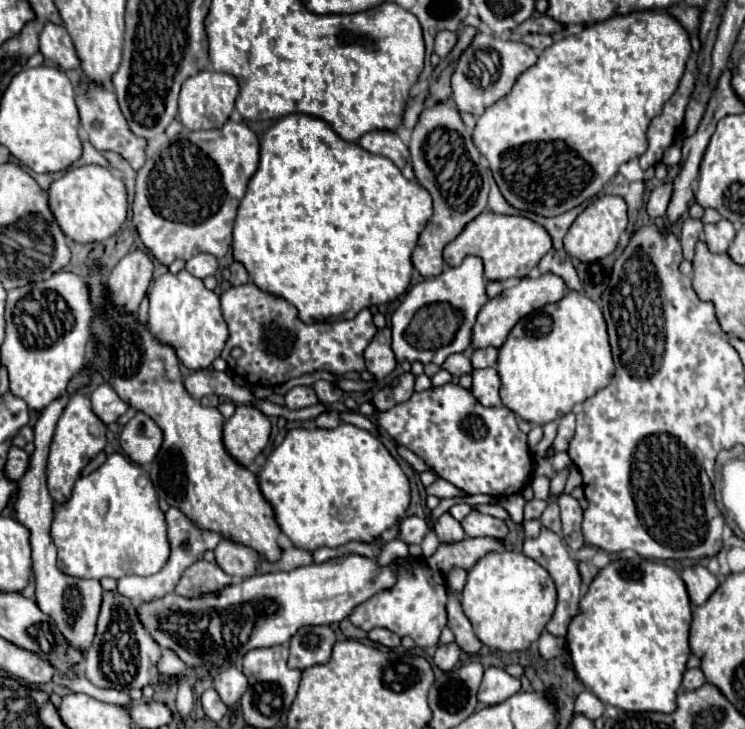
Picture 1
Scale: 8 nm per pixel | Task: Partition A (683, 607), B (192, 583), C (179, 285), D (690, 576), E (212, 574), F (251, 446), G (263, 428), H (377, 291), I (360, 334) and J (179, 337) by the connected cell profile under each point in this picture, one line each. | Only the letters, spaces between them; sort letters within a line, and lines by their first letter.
A
B E
C J
D
F G
H
I

